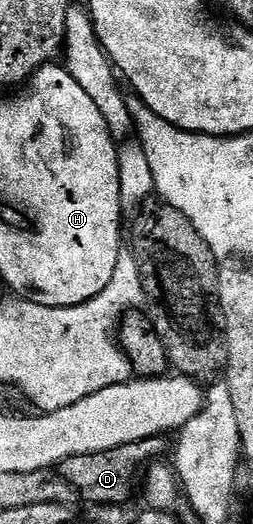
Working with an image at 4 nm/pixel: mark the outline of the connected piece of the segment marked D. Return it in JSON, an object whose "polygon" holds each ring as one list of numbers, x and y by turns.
{"polygon":[[153,436,147,440,141,440,135,444,125,444,124,446,116,446,112,450,104,450,96,454,76,454,72,458,64,458,64,462,57,465,56,471,58,475,64,478,64,482,68,482,68,486,72,486,75,493,79,497,82,496,90,504,122,504,134,492,134,483,139,483,140,473,151,462,157,461,166,452,167,441,160,436]]}

